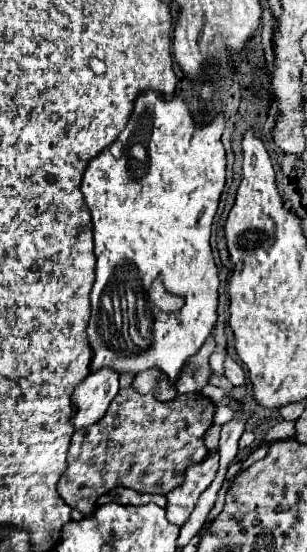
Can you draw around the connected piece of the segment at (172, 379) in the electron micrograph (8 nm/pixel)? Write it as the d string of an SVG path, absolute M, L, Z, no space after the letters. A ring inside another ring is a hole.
M144 92L142 96L138 96L136 104L134 104L134 112L126 124L126 128L122 130L122 134L118 136L118 140L122 142L122 158L114 158L110 154L110 150L102 150L86 168L84 178L82 178L82 194L84 200L88 202L90 214L92 214L92 226L94 226L94 254L96 254L96 282L94 288L90 292L90 304L92 304L92 316L86 328L88 334L88 344L92 348L92 362L90 362L90 372L96 372L100 368L112 368L118 374L140 374L146 370L158 370L160 374L166 376L166 380L174 386L180 378L180 372L184 370L186 362L190 360L190 356L194 356L200 346L208 340L208 336L212 336L212 330L216 326L218 320L218 268L214 264L212 258L212 248L210 248L210 226L214 220L214 214L218 210L218 202L220 202L220 194L226 182L226 156L224 156L224 146L220 142L220 136L224 132L224 116L218 114L210 124L206 126L196 126L184 100L174 96L172 100L164 100L158 92ZM154 280L162 280L164 288L172 294L180 294L180 298L184 298L184 306L174 312L174 314L166 314L160 308L156 308L150 298L148 298L148 288Z

